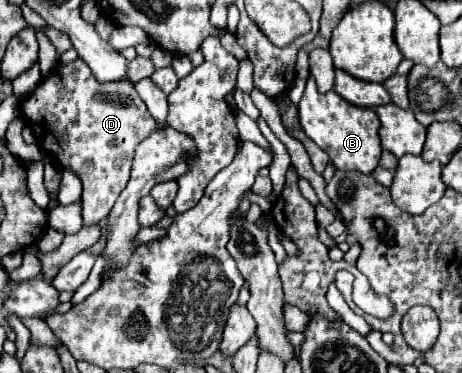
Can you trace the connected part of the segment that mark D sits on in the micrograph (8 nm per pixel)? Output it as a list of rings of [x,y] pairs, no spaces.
[[[80,58],[72,64],[56,66],[48,78],[40,80],[36,90],[22,100],[20,112],[42,150],[62,166],[72,168],[82,180],[82,218],[88,226],[102,222],[124,190],[136,144],[150,132],[164,128],[150,116],[132,82],[100,84]]]

